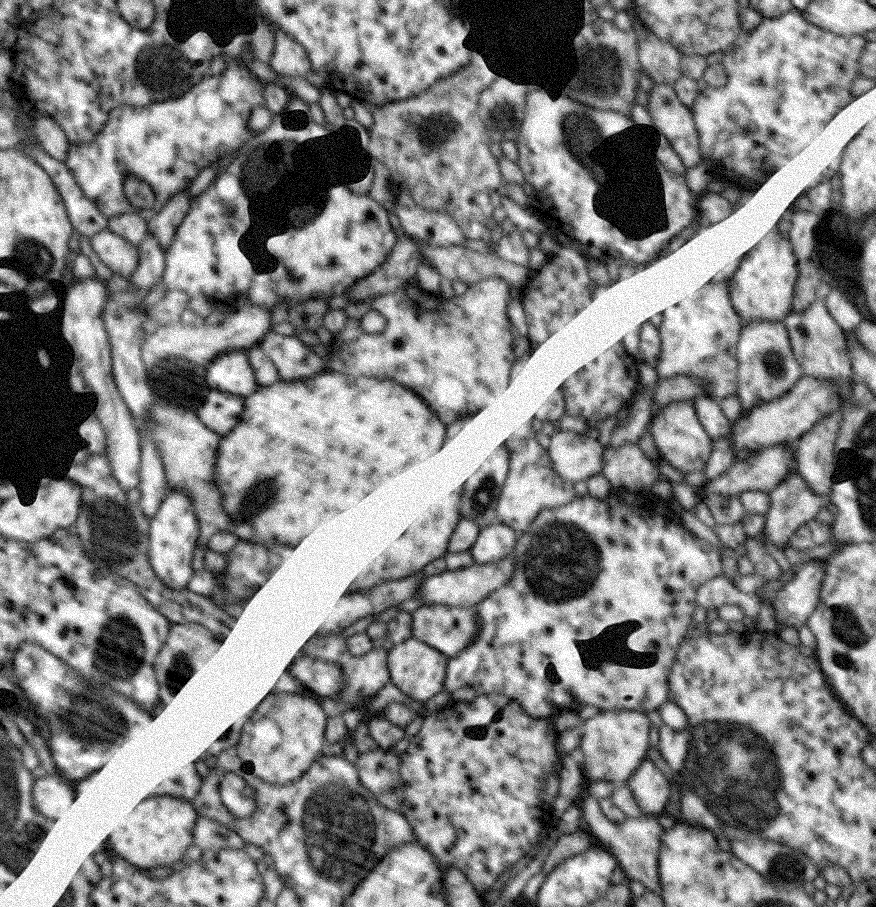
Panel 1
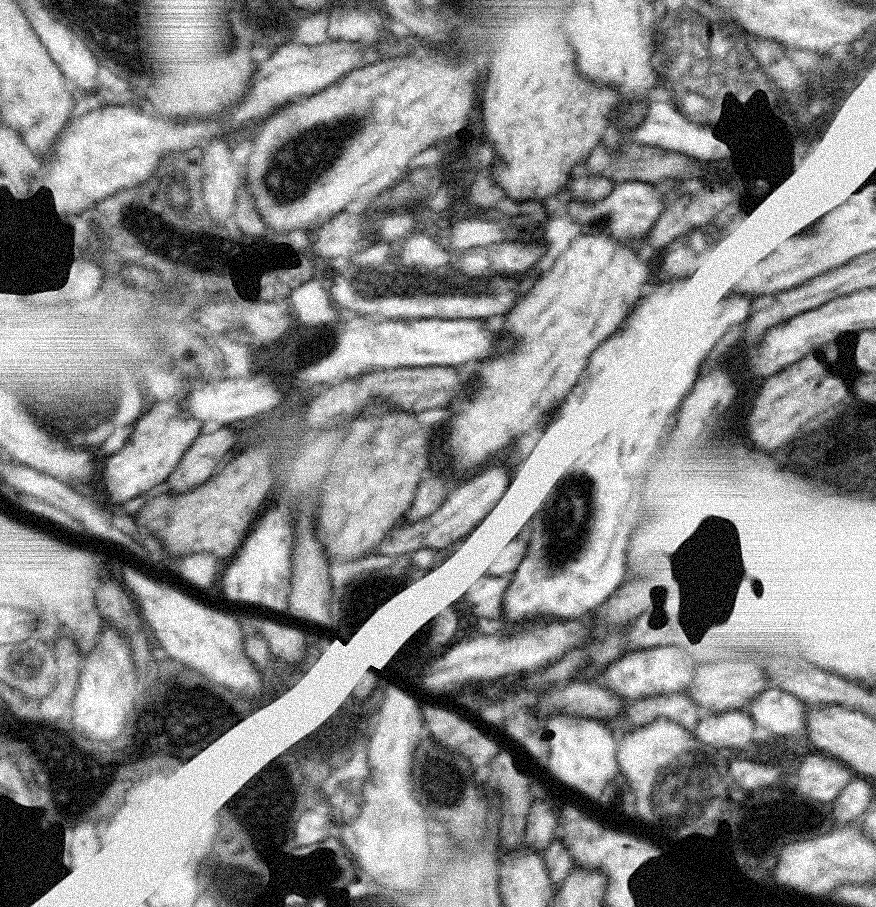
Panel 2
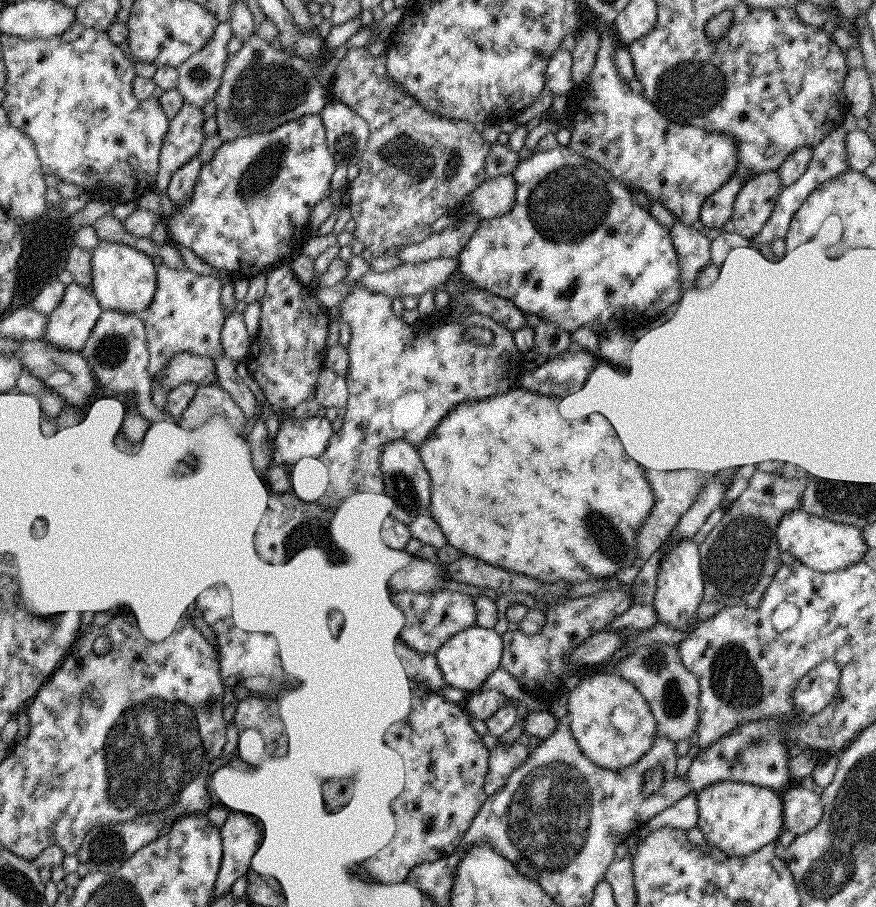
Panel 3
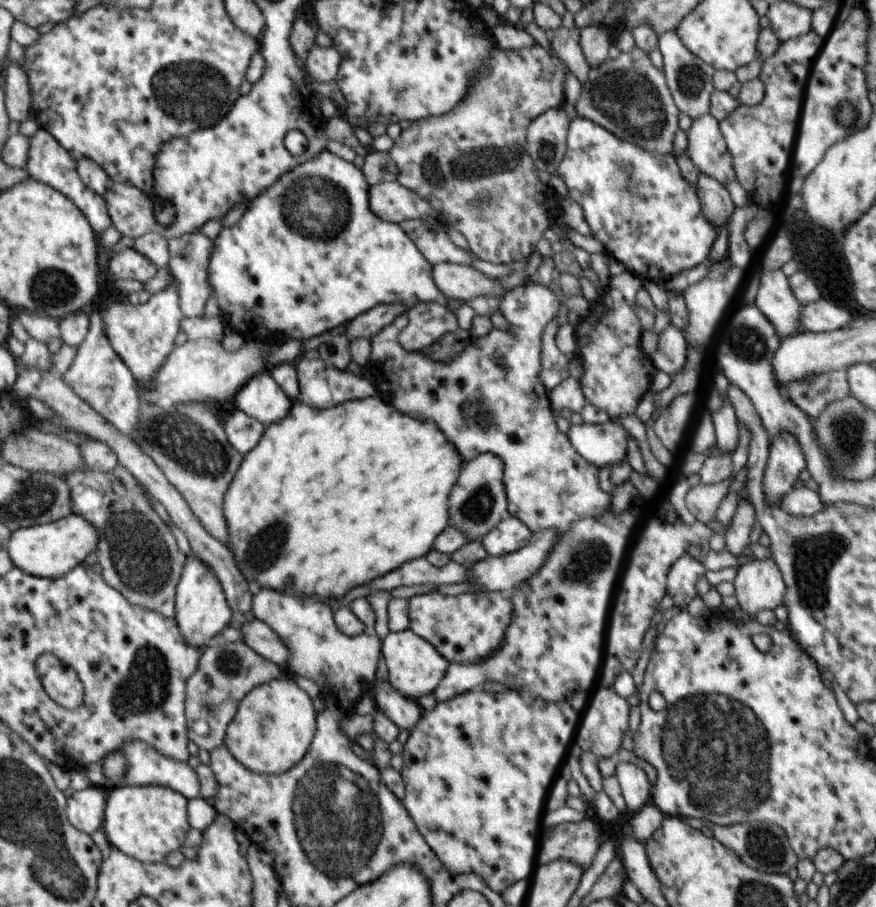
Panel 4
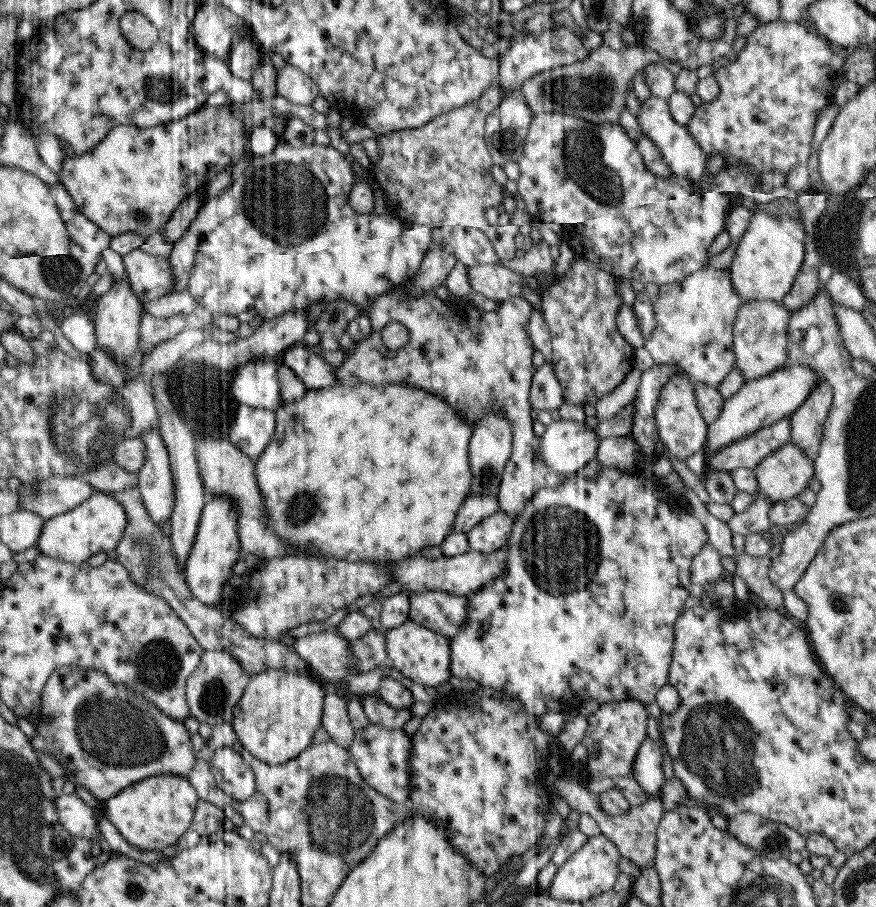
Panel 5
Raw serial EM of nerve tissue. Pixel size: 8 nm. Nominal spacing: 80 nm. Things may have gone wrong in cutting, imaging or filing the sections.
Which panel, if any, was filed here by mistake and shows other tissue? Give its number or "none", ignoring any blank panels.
2

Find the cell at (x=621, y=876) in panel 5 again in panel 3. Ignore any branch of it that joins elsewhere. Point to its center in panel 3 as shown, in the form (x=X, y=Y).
(x=261, y=896)

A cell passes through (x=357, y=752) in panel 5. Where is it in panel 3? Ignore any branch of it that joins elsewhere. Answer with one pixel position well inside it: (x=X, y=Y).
(x=501, y=762)

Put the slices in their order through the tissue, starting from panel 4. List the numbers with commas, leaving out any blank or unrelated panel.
4, 3, 1, 5

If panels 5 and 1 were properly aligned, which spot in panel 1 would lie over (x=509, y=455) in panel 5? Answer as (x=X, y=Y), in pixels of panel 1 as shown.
(x=505, y=468)

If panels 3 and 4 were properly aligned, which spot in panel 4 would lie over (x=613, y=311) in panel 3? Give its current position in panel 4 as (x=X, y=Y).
(x=268, y=313)

